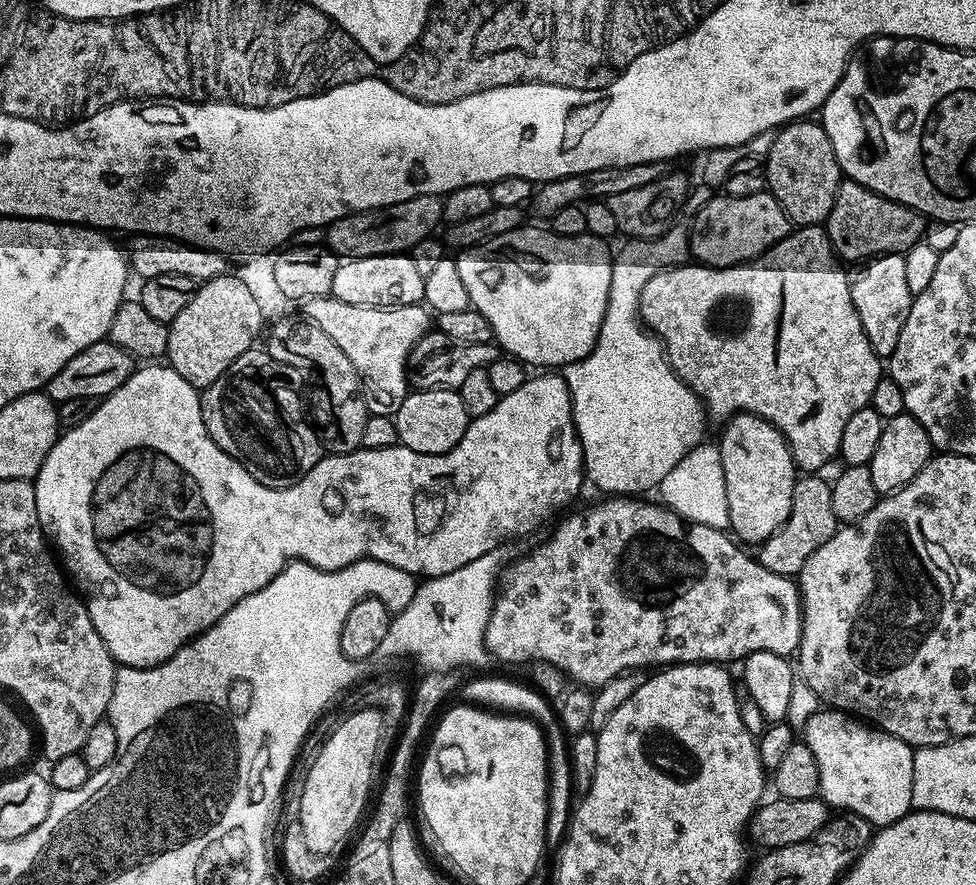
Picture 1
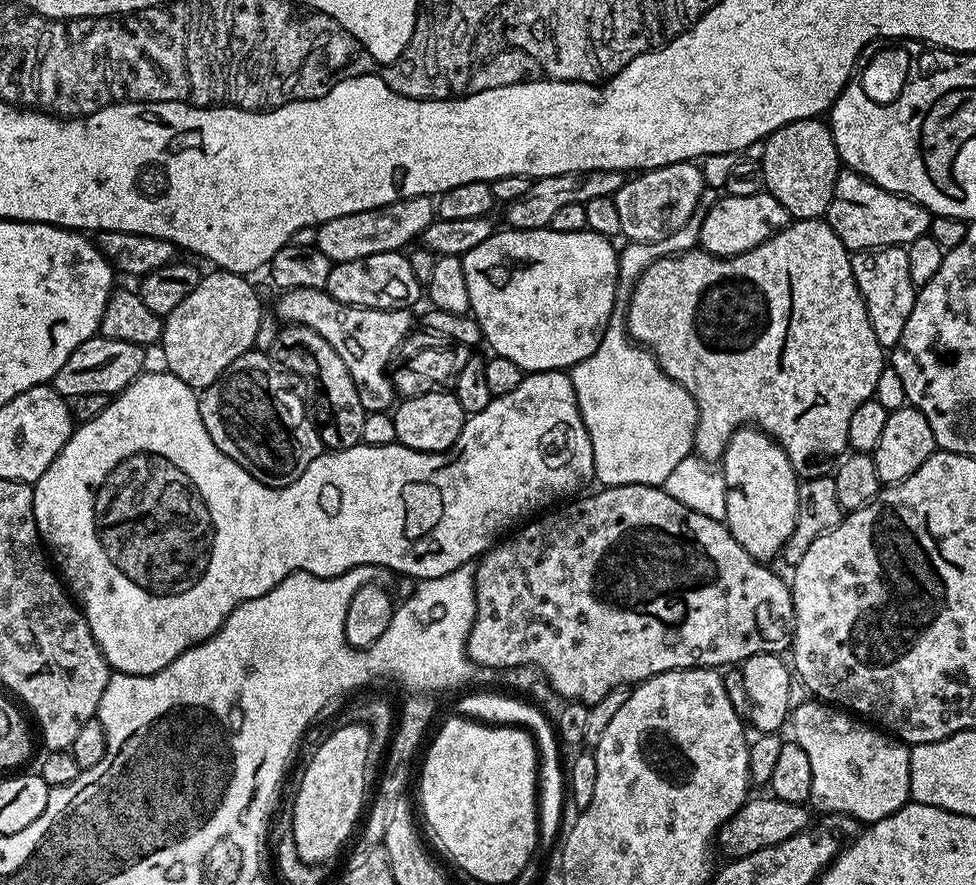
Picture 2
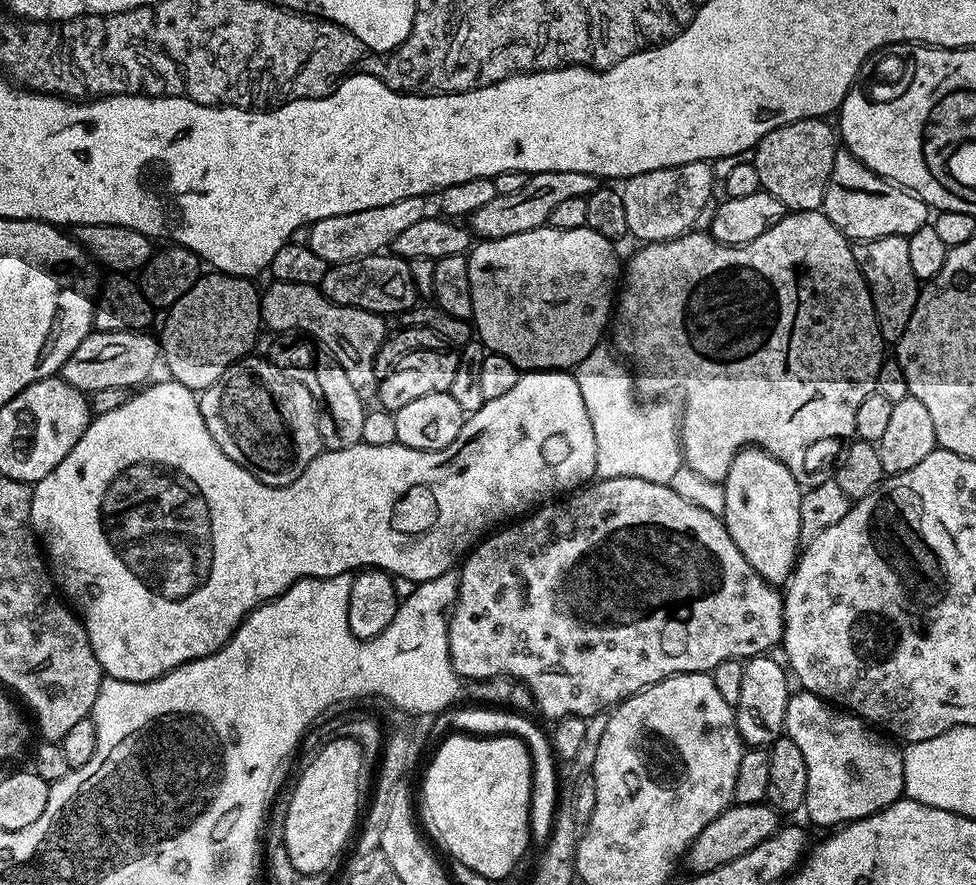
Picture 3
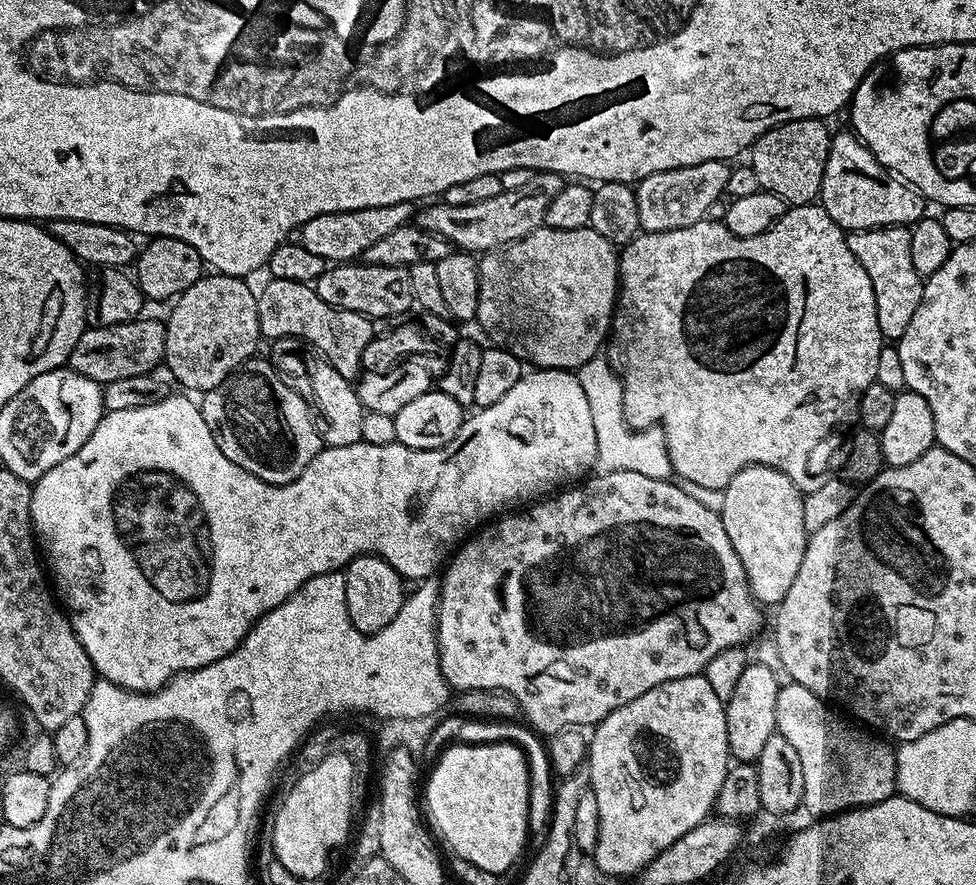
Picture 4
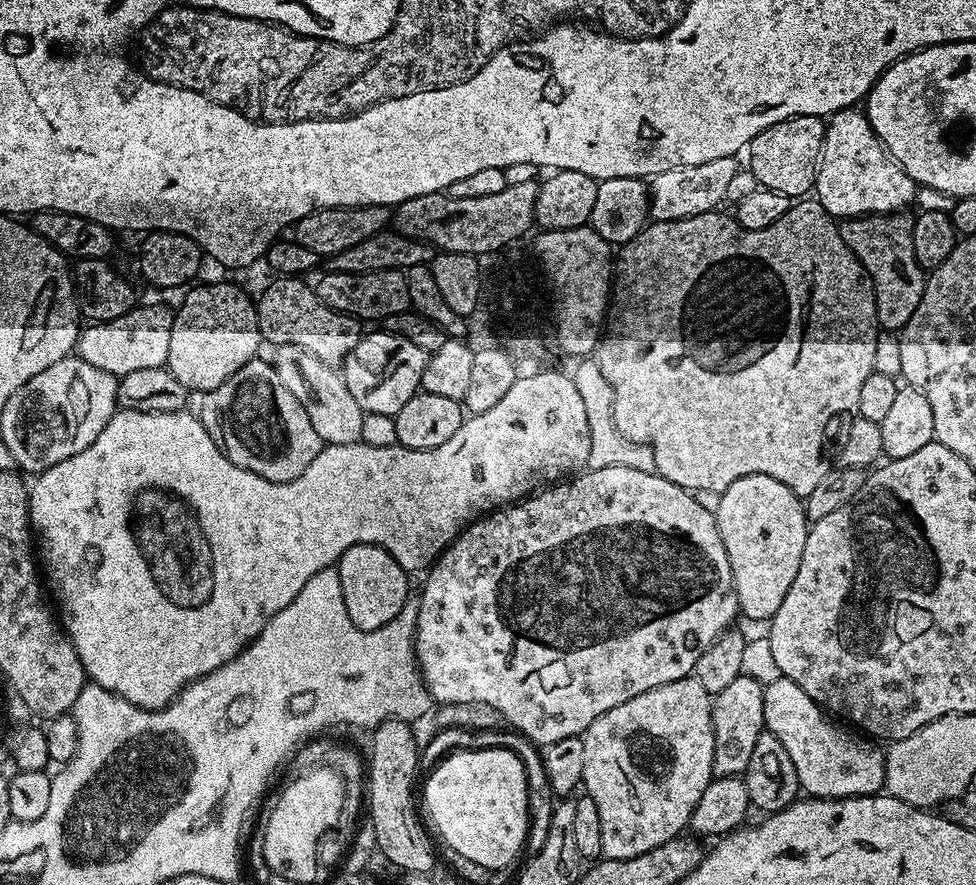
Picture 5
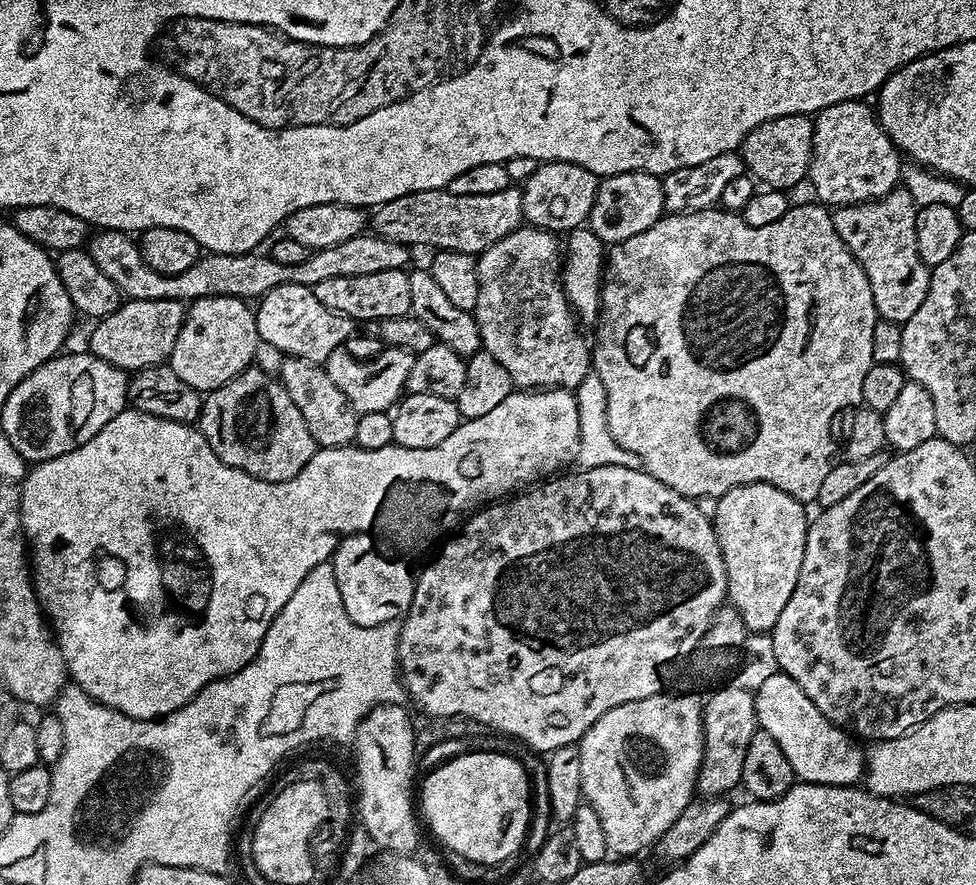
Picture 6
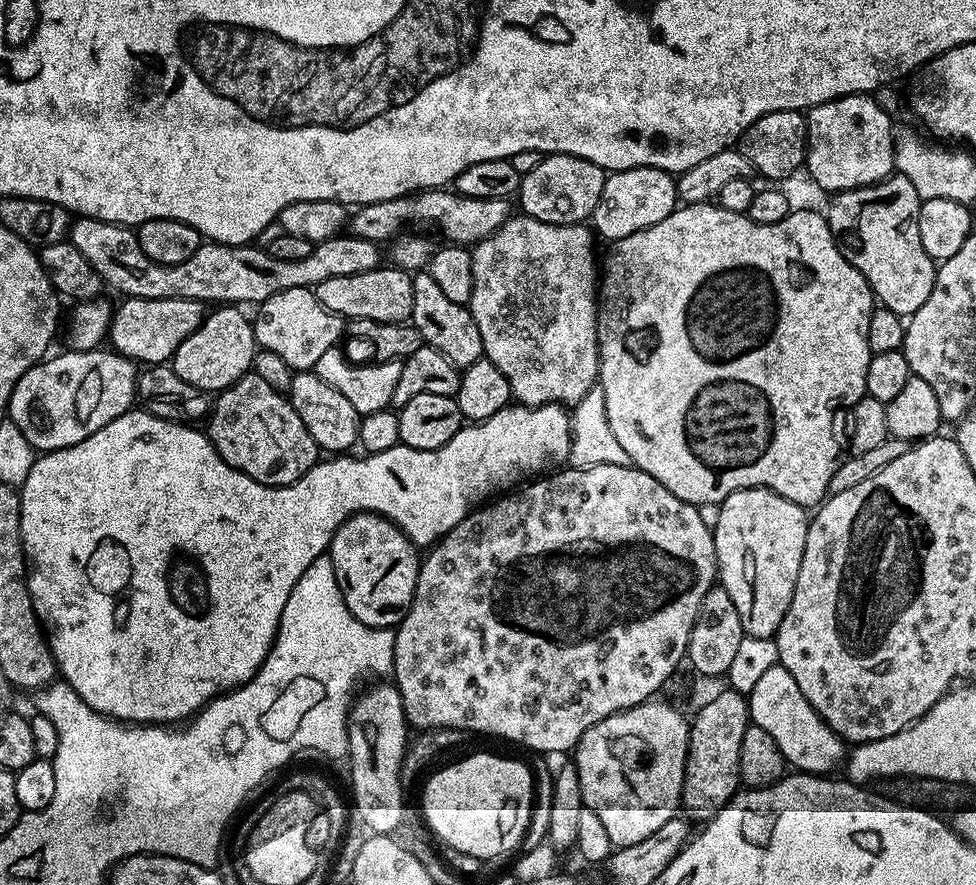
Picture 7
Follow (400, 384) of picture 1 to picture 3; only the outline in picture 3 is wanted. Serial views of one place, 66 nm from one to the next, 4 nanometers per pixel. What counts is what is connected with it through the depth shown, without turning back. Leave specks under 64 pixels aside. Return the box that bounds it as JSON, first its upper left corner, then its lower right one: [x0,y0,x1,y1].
[260,280,384,390]

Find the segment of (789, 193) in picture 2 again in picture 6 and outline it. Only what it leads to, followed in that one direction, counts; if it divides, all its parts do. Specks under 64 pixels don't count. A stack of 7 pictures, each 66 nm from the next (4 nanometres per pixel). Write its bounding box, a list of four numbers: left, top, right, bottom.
[738,114,814,190]

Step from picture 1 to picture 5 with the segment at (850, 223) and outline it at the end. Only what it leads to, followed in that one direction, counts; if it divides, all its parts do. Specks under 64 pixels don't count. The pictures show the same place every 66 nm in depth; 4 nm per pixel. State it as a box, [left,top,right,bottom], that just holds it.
[814,107,917,217]

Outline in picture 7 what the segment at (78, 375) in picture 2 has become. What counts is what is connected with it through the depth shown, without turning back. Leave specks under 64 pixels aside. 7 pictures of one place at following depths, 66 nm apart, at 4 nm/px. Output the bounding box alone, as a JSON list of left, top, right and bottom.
[107,296,206,366]

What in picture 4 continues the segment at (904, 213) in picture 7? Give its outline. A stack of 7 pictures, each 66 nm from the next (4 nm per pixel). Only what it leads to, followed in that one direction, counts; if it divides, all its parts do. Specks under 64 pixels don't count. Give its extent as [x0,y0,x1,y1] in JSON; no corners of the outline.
[847,226,924,341]

